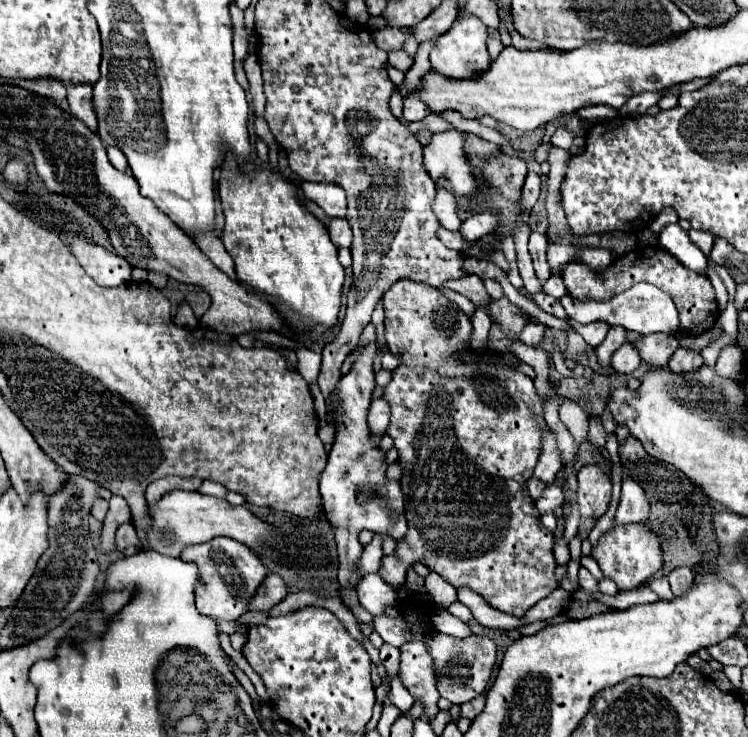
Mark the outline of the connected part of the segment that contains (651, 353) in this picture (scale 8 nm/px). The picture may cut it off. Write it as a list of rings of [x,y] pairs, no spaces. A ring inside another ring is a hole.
[[[650,334],[640,336],[632,346],[648,366],[668,368],[668,358],[678,350],[678,338],[672,334]]]

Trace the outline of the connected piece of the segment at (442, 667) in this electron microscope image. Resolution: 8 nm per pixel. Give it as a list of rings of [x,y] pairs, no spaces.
[[[432,632],[432,636],[428,636],[428,650],[438,666],[438,690],[444,698],[448,698],[452,704],[464,704],[472,698],[476,698],[478,694],[482,694],[490,682],[494,664],[496,664],[496,646],[490,638],[484,636],[470,636],[470,638],[454,638],[454,636],[446,636],[440,632]]]

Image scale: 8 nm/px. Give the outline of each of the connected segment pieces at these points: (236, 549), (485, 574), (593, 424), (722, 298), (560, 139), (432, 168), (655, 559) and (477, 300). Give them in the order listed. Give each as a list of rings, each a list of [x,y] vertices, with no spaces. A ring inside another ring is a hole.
[[[212,538],[196,546],[184,546],[182,560],[192,560],[198,564],[202,574],[202,586],[196,590],[196,608],[206,616],[226,621],[237,621],[246,610],[248,600],[256,594],[258,586],[264,582],[268,570],[244,544],[232,538]]]
[[[402,278],[402,280],[396,280],[388,290],[386,290],[386,294],[382,296],[382,302],[384,302],[384,312],[386,312],[386,320],[384,320],[384,326],[386,326],[386,342],[388,342],[388,350],[390,350],[390,354],[392,356],[396,356],[398,360],[400,360],[400,366],[396,368],[396,370],[392,370],[392,382],[384,388],[384,398],[388,400],[388,404],[390,404],[390,410],[392,410],[392,418],[390,418],[390,426],[388,426],[388,436],[394,440],[394,448],[398,450],[398,464],[402,466],[402,480],[400,480],[400,486],[402,486],[402,494],[404,494],[404,514],[406,514],[406,522],[408,522],[408,532],[404,534],[404,538],[400,538],[400,542],[396,542],[396,552],[394,554],[390,554],[390,556],[384,556],[382,558],[382,566],[380,566],[380,574],[384,576],[384,580],[386,582],[390,582],[400,595],[401,599],[409,598],[410,591],[405,586],[406,575],[408,572],[408,568],[412,566],[412,564],[416,564],[416,562],[424,562],[424,566],[428,566],[430,570],[434,570],[434,572],[438,572],[446,582],[450,582],[456,590],[458,588],[470,588],[472,592],[476,592],[476,594],[480,594],[492,608],[496,608],[496,610],[500,610],[500,612],[504,612],[504,614],[512,614],[512,616],[518,616],[518,618],[522,618],[538,600],[542,600],[542,598],[546,598],[548,594],[552,594],[552,590],[554,588],[558,588],[558,584],[556,584],[556,580],[554,580],[554,568],[556,568],[556,562],[554,562],[554,556],[552,556],[552,546],[554,546],[554,534],[552,532],[548,532],[544,526],[542,526],[542,522],[540,522],[540,514],[538,514],[538,510],[536,510],[536,506],[534,506],[534,500],[528,496],[528,492],[522,492],[522,482],[528,478],[528,474],[532,474],[532,470],[534,470],[534,466],[536,466],[536,462],[538,462],[538,456],[540,456],[540,452],[542,452],[542,432],[544,432],[544,426],[546,426],[546,422],[544,422],[544,400],[536,394],[536,390],[534,390],[534,384],[532,384],[532,380],[526,376],[526,374],[520,374],[518,372],[518,368],[516,368],[516,364],[520,364],[520,360],[514,356],[514,354],[510,354],[510,352],[492,352],[492,350],[486,350],[486,352],[474,352],[472,350],[472,346],[470,346],[470,336],[472,336],[472,322],[470,322],[470,318],[456,306],[456,304],[452,304],[452,302],[448,302],[434,286],[428,286],[428,284],[422,284],[422,282],[414,282],[414,280],[410,280],[410,278]],[[470,350],[472,350],[472,354],[474,356],[478,356],[478,360],[472,360],[472,364],[466,364],[464,362],[464,356],[466,354],[470,354]],[[482,354],[490,354],[492,358],[494,358],[494,362],[496,364],[490,364],[490,362],[486,362],[484,358],[482,358]],[[428,532],[432,532],[434,534],[434,538],[430,538],[428,540],[428,536],[426,534]]]
[[[592,418],[592,420],[590,420],[588,440],[590,440],[592,444],[596,444],[598,448],[602,448],[602,446],[604,446],[604,442],[606,442],[606,430],[604,430],[604,426],[602,426],[600,418]]]
[[[708,270],[708,278],[710,278],[710,282],[712,282],[714,290],[716,290],[716,302],[718,302],[718,308],[724,310],[726,304],[728,304],[728,292],[726,292],[726,288],[724,288],[724,284],[722,284],[722,280],[718,278],[716,272]]]
[[[559,128],[551,137],[551,143],[559,148],[569,150],[572,146],[574,135],[567,129]]]
[[[456,128],[432,134],[430,144],[424,146],[424,166],[436,184],[446,178],[456,196],[470,198],[480,190],[480,182],[464,152],[464,142],[466,134]]]
[[[620,524],[604,532],[592,550],[594,560],[598,562],[602,574],[616,582],[618,590],[634,590],[644,586],[648,580],[658,578],[664,568],[664,550],[658,534],[650,528],[650,524]]]
[[[473,274],[461,279],[449,280],[443,286],[460,292],[471,300],[475,306],[484,305],[484,308],[489,309],[491,298],[484,287],[483,280],[477,275]]]

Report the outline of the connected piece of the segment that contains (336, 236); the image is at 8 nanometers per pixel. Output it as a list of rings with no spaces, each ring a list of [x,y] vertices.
[[[330,218],[328,232],[330,232],[330,240],[336,246],[350,246],[352,230],[350,230],[350,224],[346,218]]]

